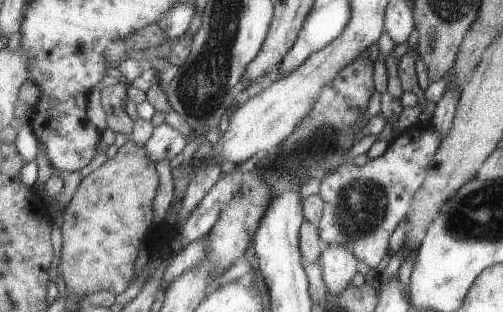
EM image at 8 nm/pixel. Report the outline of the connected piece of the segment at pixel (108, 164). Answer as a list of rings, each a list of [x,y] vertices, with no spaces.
[[[129,139],[122,147],[118,149],[118,153],[110,159],[107,159],[98,169],[85,176],[79,183],[77,190],[75,191],[71,202],[65,209],[63,217],[63,224],[61,226],[62,232],[62,248],[60,248],[60,261],[58,263],[59,274],[62,276],[62,280],[66,283],[66,288],[69,294],[79,294],[87,296],[90,293],[101,293],[102,291],[110,292],[110,294],[118,295],[118,292],[122,292],[124,288],[128,288],[132,284],[132,262],[136,260],[136,250],[138,250],[138,242],[142,240],[142,236],[148,234],[148,216],[152,216],[152,198],[156,194],[156,188],[158,188],[158,178],[156,178],[156,166],[154,166],[154,160],[148,158],[148,151],[146,151],[145,145],[139,146],[138,142],[132,142]]]

